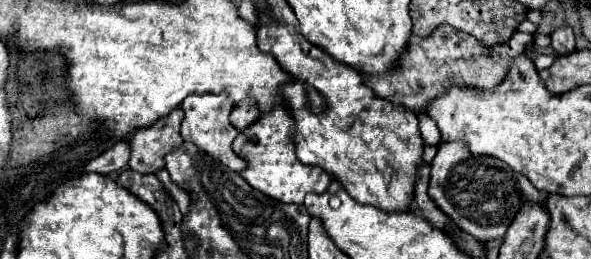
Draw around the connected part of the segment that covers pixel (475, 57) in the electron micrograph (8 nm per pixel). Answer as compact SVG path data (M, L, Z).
M442 25L434 31L434 35L422 39L412 35L410 45L406 49L404 59L396 69L386 75L364 77L366 85L374 91L376 97L388 99L394 105L404 105L414 113L426 113L430 101L444 95L452 85L460 87L476 87L476 89L496 89L512 63L512 59L524 53L526 45L534 43L534 35L516 33L510 43L498 47L482 47L472 35L458 31L454 27Z

